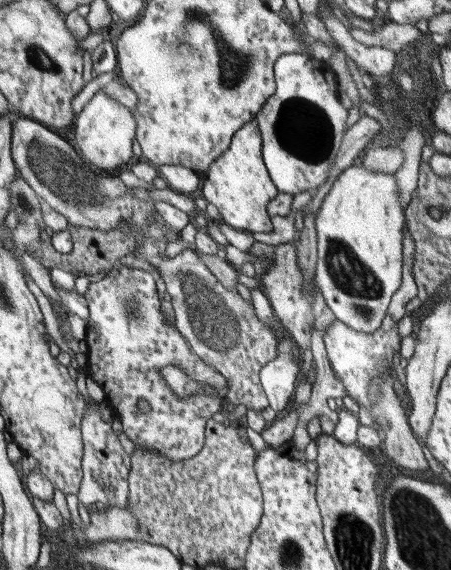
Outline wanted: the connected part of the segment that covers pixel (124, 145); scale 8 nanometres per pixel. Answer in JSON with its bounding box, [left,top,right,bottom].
[72,91,136,173]

